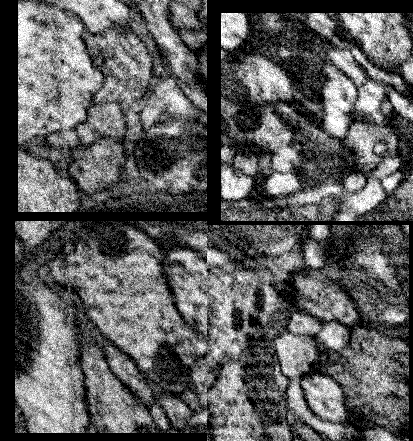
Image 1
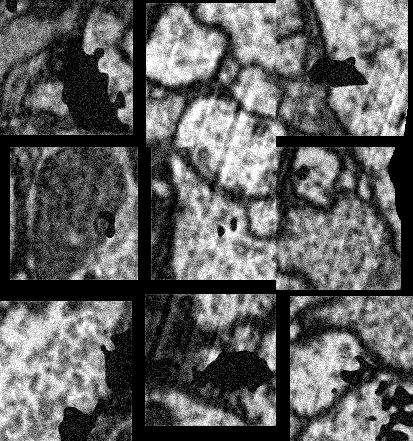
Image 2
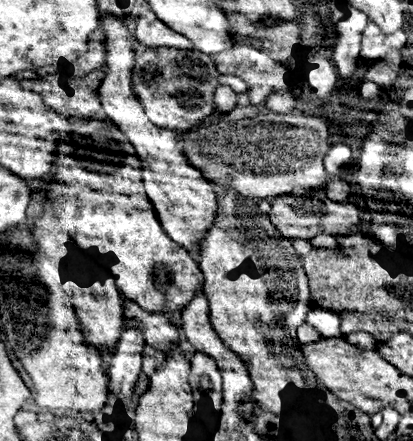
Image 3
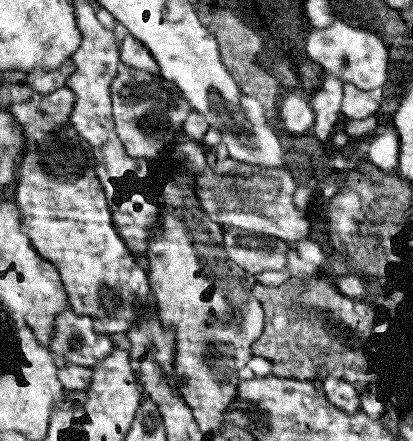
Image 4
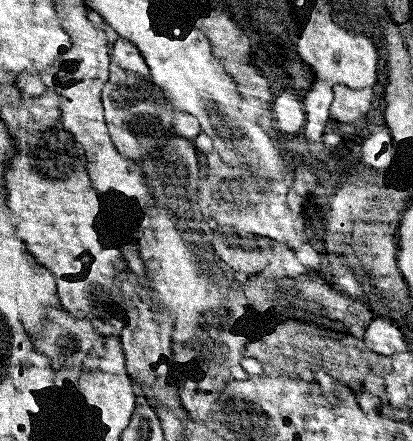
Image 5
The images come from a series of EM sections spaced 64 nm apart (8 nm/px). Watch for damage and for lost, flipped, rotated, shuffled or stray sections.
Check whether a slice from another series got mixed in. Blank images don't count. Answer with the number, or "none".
2

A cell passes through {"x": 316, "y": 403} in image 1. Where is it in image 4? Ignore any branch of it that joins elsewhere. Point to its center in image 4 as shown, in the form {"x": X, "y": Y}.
{"x": 262, "y": 367}

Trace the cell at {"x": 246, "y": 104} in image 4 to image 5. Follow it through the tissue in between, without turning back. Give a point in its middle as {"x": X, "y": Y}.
{"x": 251, "y": 109}

